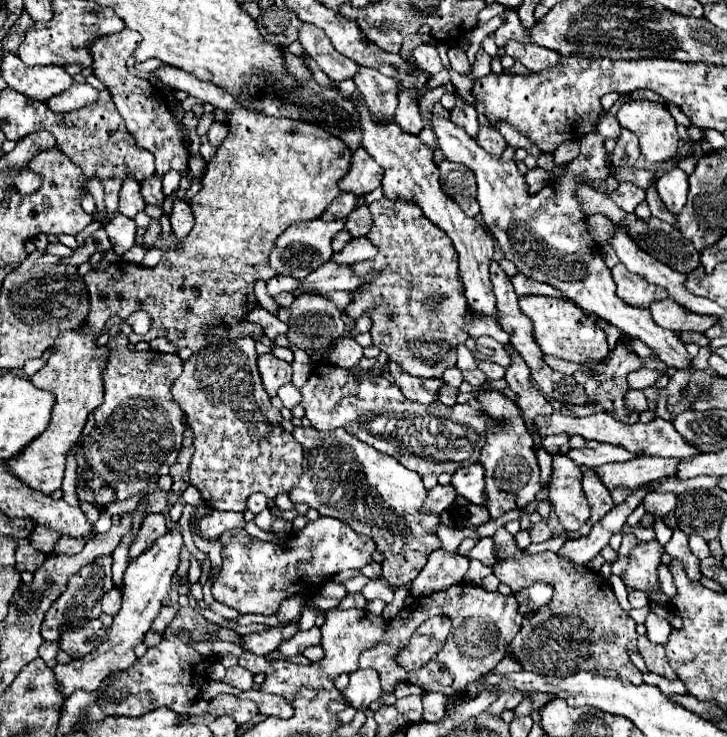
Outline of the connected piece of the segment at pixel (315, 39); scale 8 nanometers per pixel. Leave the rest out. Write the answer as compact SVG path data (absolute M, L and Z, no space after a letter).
M304 23L300 29L300 35L298 35L298 41L332 81L342 81L342 79L354 77L358 63L352 63L352 59L340 55L332 47L332 41L324 33L324 29L320 29L312 23Z

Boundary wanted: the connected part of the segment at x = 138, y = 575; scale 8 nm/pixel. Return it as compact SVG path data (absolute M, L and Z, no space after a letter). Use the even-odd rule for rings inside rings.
M170 529L150 549L146 549L142 555L138 555L128 565L128 569L124 573L124 587L122 587L122 591L124 591L122 609L114 617L114 623L112 623L112 627L108 631L108 639L92 655L86 655L84 659L74 659L70 665L56 665L54 667L54 673L56 673L56 679L58 679L60 687L62 687L64 697L68 697L70 691L76 691L76 689L94 691L94 689L100 687L100 683L110 673L132 667L132 663L136 661L134 647L150 631L152 619L158 615L160 607L164 605L164 601L166 601L166 597L168 597L168 593L172 589L174 575L176 575L178 565L180 565L182 545L184 545L182 531L180 529Z

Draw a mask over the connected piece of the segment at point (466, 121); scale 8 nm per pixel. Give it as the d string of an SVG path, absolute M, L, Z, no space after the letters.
M456 99L456 105L454 105L454 109L450 111L450 115L452 115L452 123L454 123L454 125L466 129L466 133L468 133L472 139L476 139L478 129L480 129L480 123L478 123L478 113L476 113L476 109L474 109L472 105L464 103L462 99Z

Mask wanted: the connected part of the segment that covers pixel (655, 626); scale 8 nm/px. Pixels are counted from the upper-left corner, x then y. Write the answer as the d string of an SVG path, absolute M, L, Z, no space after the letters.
M650 609L648 617L646 617L646 627L648 627L648 637L652 639L652 643L662 643L662 645L668 641L668 635L672 631L670 623L666 619L658 617L654 613L654 609Z

